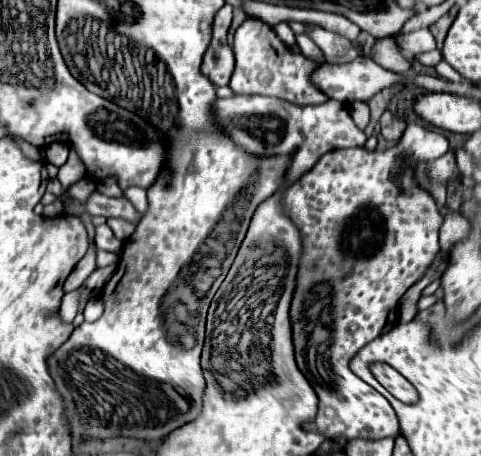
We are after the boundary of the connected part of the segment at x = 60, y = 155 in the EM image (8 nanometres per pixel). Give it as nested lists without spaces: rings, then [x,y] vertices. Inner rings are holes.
[[[53,143],[53,145],[45,147],[45,159],[47,159],[47,163],[53,163],[53,165],[61,167],[67,161],[67,145]]]

